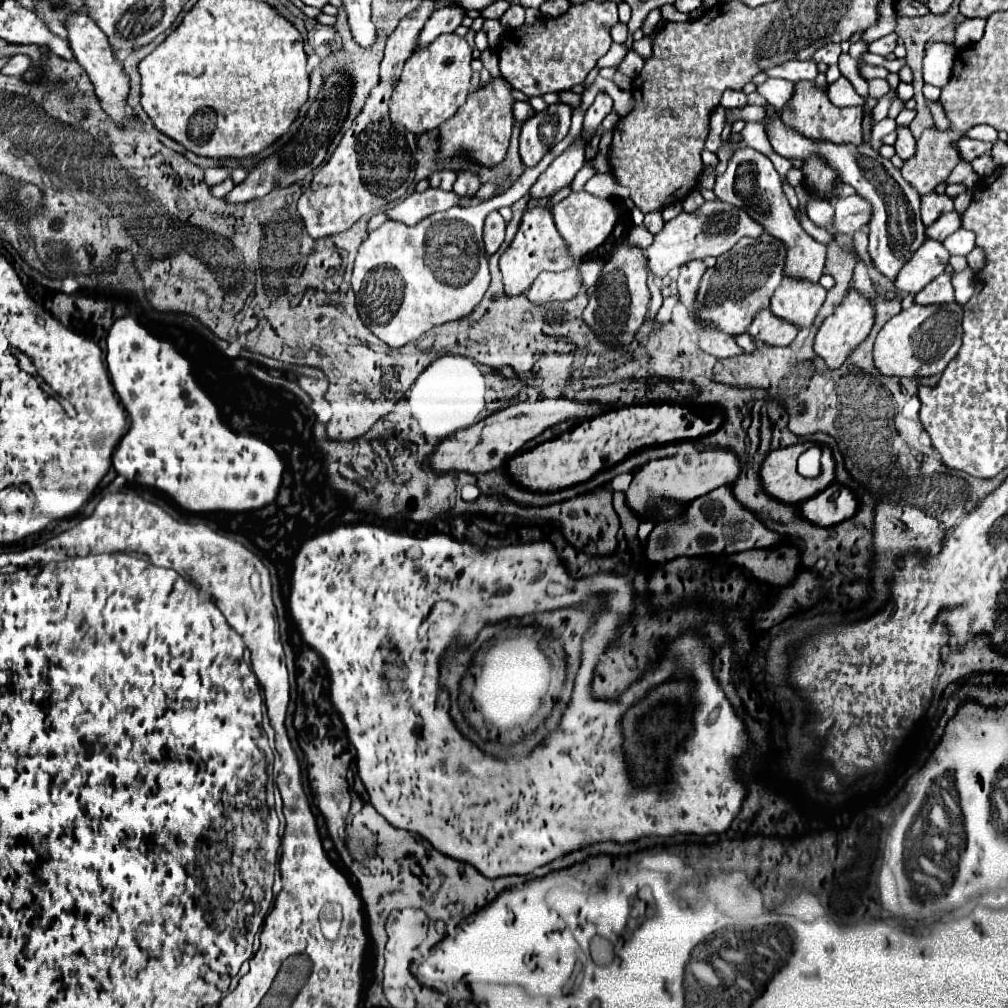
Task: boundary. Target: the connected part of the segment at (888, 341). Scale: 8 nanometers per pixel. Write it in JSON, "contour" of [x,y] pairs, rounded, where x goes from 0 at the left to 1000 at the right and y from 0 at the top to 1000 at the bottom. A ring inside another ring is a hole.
{"contour":[[[906,303],[884,314],[868,336],[866,362],[876,374],[924,374],[936,370],[939,360],[953,344],[955,305],[941,303]]]}

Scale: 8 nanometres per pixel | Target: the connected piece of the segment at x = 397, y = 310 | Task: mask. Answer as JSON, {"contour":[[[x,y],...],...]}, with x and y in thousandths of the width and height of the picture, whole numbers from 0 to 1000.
{"contour":[[[584,84],[584,88],[578,92],[576,106],[568,110],[564,134],[553,142],[551,148],[543,152],[533,166],[521,168],[515,180],[499,193],[473,203],[449,205],[445,209],[430,211],[412,225],[394,219],[382,219],[376,227],[366,231],[366,235],[356,245],[348,285],[354,295],[356,314],[372,334],[382,338],[386,344],[400,344],[416,336],[428,324],[459,316],[471,309],[487,279],[483,267],[483,251],[477,235],[481,215],[497,205],[509,203],[513,197],[523,193],[525,186],[545,166],[545,162],[572,138],[578,128],[580,110],[586,106],[590,94],[592,90],[586,90]]]}

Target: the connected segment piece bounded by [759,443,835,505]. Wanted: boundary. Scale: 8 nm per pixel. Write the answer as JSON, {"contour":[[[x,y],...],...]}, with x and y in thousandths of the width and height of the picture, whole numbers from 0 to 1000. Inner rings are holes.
{"contour":[[[793,439],[793,441],[785,441],[785,443],[779,443],[779,445],[771,445],[771,447],[765,447],[759,457],[755,459],[755,467],[753,467],[753,473],[755,473],[755,483],[757,487],[775,497],[775,499],[781,499],[781,501],[789,501],[789,499],[795,499],[795,497],[801,497],[805,495],[807,491],[814,489],[816,485],[820,485],[826,477],[826,465],[828,461],[818,461],[816,463],[816,469],[813,469],[811,473],[807,475],[799,475],[791,469],[791,453],[801,447],[801,439]]]}

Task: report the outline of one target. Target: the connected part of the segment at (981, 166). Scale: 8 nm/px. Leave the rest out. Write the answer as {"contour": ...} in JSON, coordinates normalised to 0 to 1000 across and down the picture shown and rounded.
{"contour":[[[973,154],[969,158],[963,160],[963,166],[965,170],[971,174],[971,176],[977,176],[977,174],[983,174],[987,170],[987,162],[983,158],[983,154]]]}

